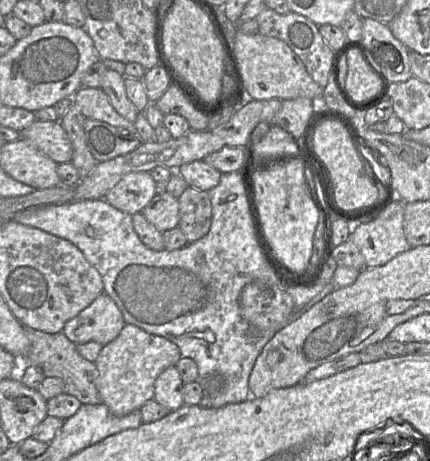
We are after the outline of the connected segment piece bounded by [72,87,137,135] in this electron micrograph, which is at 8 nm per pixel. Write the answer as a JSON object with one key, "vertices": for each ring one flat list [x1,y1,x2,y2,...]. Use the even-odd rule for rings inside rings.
{"vertices":[[80,87,72,97,85,118,106,122,117,128,124,128,137,135,134,123,122,117,112,106,106,93,100,88]]}

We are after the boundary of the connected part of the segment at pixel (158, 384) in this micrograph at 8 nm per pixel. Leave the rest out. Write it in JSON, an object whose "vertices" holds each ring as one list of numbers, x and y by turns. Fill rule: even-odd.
{"vertices":[[176,366,168,367,155,381,153,398,169,411,177,410,184,405,184,385]]}

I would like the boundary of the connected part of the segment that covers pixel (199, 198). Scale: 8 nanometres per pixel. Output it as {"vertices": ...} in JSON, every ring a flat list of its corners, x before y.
{"vertices":[[188,186,178,199,179,225,188,243,204,237,210,230,212,206,208,191]]}

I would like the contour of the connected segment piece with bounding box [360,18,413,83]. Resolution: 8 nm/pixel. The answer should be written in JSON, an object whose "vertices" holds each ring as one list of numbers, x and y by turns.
{"vertices":[[370,18,362,21,362,41,390,82,405,82,413,77,409,49,394,37,387,24]]}

